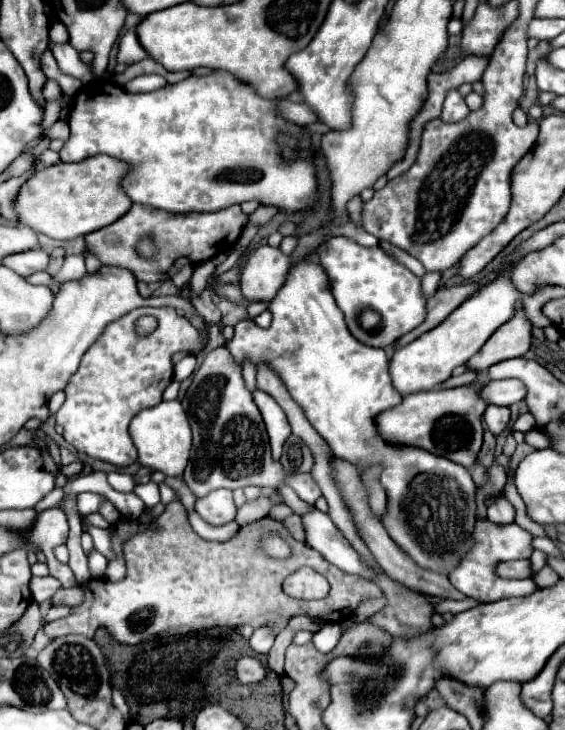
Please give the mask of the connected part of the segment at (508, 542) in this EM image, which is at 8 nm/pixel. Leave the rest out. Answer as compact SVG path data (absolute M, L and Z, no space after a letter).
M479 519L475 523L473 537L475 537L475 549L471 549L471 553L467 553L467 557L463 557L463 561L459 561L459 569L455 569L455 573L451 573L451 577L449 577L451 585L455 585L455 589L459 589L463 595L467 595L471 599L477 599L479 603L491 603L491 601L499 601L505 597L523 597L523 595L531 595L537 591L537 585L533 579L503 581L503 577L499 577L495 573L495 565L499 565L499 561L531 557L533 535L529 531L521 529L517 523L495 525L493 521Z

